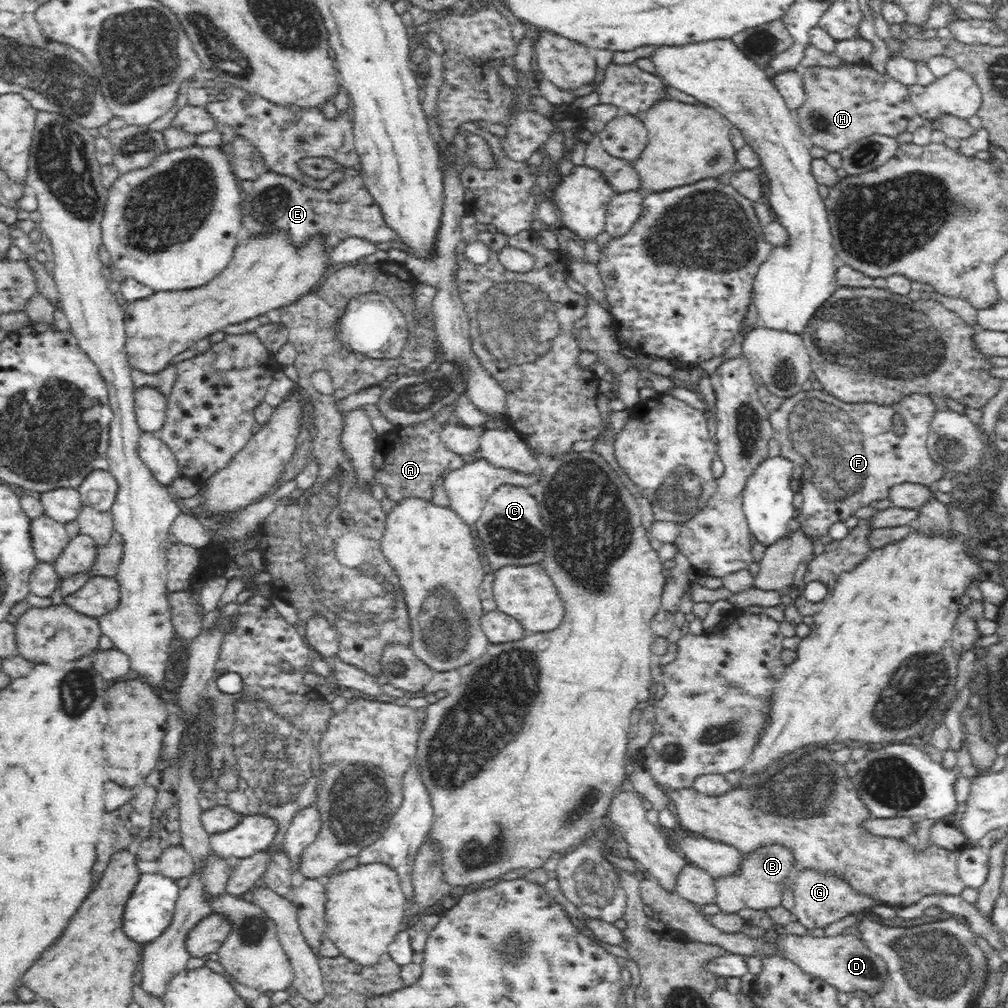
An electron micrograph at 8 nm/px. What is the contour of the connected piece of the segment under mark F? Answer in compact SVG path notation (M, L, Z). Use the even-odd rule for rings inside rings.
M800 390L794 394L794 396L788 397L783 400L780 404L780 408L775 411L770 411L768 419L773 430L773 436L776 441L779 442L781 446L780 455L792 459L794 465L799 465L805 468L804 477L801 478L802 486L799 490L803 496L802 508L799 510L800 517L796 518L798 522L801 523L803 533L810 534L813 538L820 538L822 534L828 532L828 528L831 528L834 522L846 522L849 517L853 516L853 513L860 508L868 507L872 502L880 502L880 500L890 500L889 492L898 484L903 484L903 482L911 482L911 484L922 484L923 486L929 487L934 485L940 478L950 476L944 468L939 467L930 456L929 450L927 449L927 436L930 430L930 424L932 424L932 418L936 416L936 404L932 402L930 397L914 394L913 396L908 396L904 402L900 404L894 404L894 406L877 406L877 404L846 404L834 396L827 394L825 390ZM894 414L898 414L903 422L903 431L898 433L894 429Z

